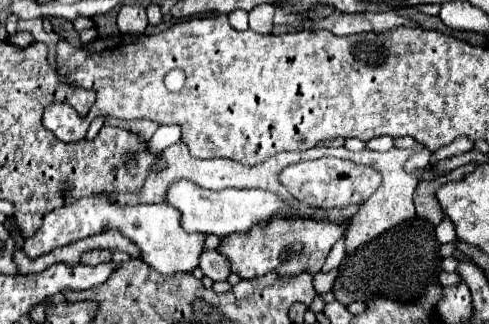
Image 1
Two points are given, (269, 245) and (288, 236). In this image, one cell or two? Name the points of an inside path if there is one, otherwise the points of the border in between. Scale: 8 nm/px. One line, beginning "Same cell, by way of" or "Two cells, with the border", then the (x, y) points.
Same cell, by way of (280, 242)

